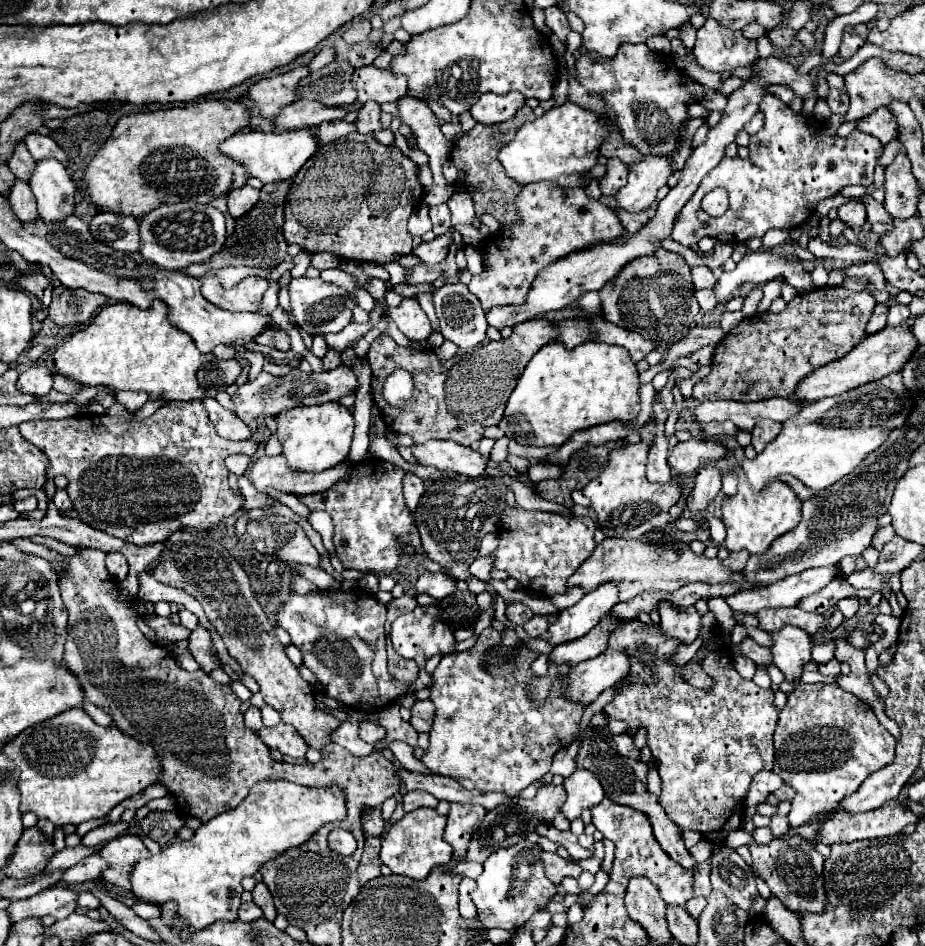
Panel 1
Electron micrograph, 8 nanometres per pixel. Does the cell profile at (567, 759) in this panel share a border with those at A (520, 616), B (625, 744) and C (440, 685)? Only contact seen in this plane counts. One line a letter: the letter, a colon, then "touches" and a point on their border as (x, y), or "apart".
A: apart
B: apart
C: touches (560, 749)

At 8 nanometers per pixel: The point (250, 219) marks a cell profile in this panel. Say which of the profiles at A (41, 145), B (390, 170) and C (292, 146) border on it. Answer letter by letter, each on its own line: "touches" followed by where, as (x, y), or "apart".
A: apart
B: touches (284, 215)
C: touches (277, 180)

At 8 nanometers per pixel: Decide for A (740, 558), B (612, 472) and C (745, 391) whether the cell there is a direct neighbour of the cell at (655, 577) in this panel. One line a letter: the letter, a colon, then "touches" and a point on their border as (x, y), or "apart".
A: touches (729, 568)
B: touches (625, 539)
C: apart

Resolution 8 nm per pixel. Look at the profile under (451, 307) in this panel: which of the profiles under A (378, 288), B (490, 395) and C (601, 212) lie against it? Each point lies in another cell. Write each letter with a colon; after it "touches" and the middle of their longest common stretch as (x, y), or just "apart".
A: apart
B: touches (474, 347)
C: touches (476, 298)

